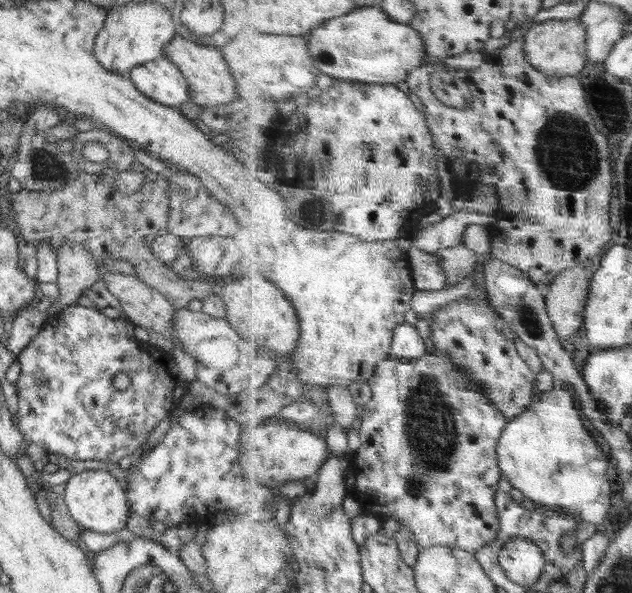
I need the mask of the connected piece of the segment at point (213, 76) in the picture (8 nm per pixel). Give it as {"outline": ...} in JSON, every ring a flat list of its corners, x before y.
{"outline":[[176,35,165,46,163,56,171,59,185,75,185,79,189,83,190,101,194,104,204,108,207,106,225,106,241,98,240,94,237,93,237,81,235,81,229,65,223,60,223,56,217,48,201,46,200,43,195,43,191,39]]}

